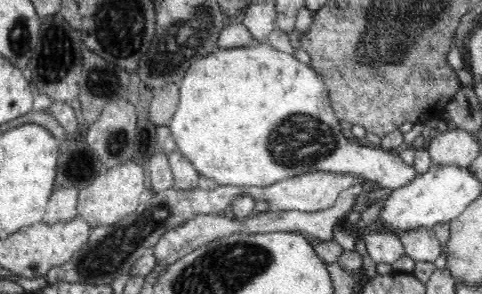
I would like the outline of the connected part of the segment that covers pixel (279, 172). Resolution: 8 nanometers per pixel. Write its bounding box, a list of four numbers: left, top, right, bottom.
[169,43,417,190]

